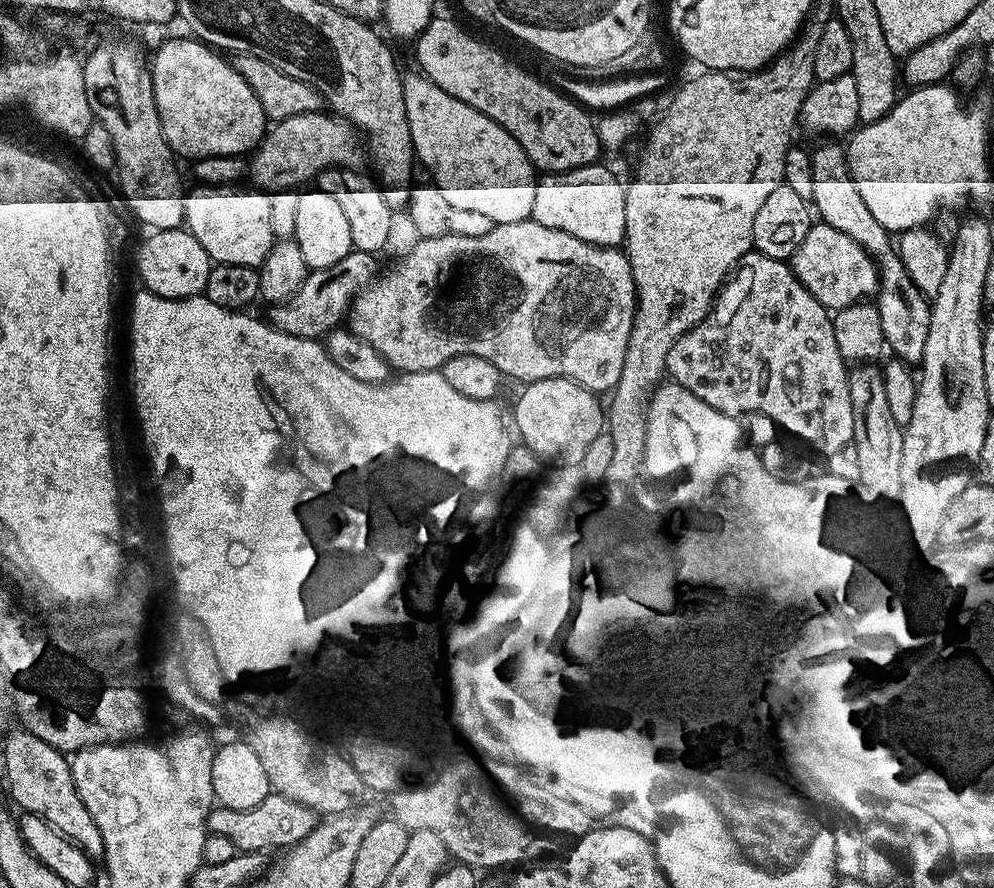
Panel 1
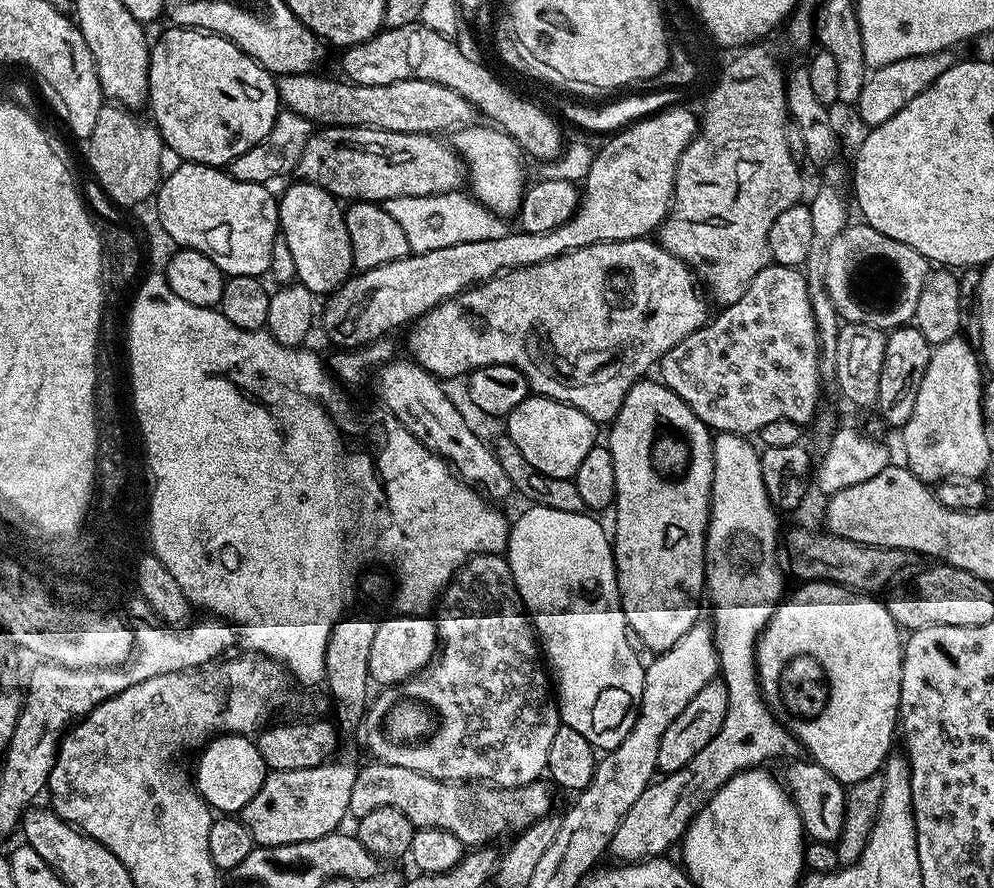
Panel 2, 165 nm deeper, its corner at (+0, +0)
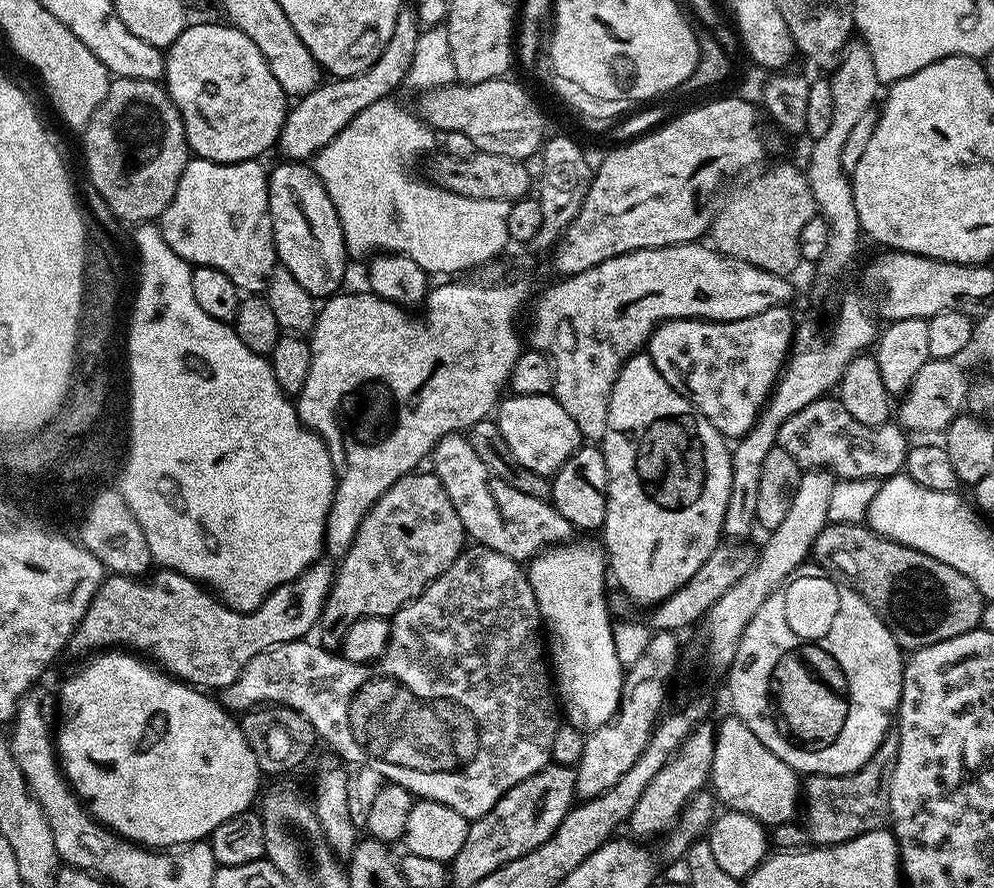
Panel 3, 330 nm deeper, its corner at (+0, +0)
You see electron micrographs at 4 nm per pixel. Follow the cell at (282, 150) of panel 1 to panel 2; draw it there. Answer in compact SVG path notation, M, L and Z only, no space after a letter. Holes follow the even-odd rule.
M324 126L306 142L302 158L298 158L295 175L303 183L326 190L344 202L370 200L383 202L403 196L441 196L457 191L466 180L463 156L452 147L426 132L387 132L377 128L342 128Z

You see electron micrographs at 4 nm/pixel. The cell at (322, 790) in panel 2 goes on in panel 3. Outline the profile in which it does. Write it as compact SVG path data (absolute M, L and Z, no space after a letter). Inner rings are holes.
M417 470L408 473L394 486L374 502L374 506L364 516L364 521L358 526L352 545L343 553L344 560L334 572L332 589L324 603L318 625L318 642L323 648L336 650L341 647L346 638L346 630L354 626L362 618L383 616L391 618L405 604L412 603L416 597L427 590L439 576L455 562L466 547L466 533L454 502L443 488L442 482L432 470Z

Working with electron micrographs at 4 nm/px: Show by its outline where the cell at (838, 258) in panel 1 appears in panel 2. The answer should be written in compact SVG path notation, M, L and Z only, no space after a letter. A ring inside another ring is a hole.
M852 222L823 249L822 256L822 283L841 321L891 330L903 328L912 320L930 271L930 261L918 250L906 242L886 238L869 224Z

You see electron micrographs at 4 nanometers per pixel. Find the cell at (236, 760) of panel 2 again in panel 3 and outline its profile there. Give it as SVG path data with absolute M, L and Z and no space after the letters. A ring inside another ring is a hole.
M100 650L89 655L85 659L89 660L73 676L66 677L64 685L60 688L60 704L64 707L65 720L64 725L60 728L60 736L58 732L54 743L64 777L72 785L73 792L84 801L88 811L104 827L112 829L116 835L132 841L133 844L153 850L175 850L186 844L207 841L212 831L222 826L222 822L226 822L226 818L234 818L234 814L242 814L253 807L262 788L262 783L260 784L262 773L254 758L254 750L250 750L244 732L234 719L233 713L229 712L219 699L212 697L211 700L208 697L211 695L207 691L168 675L147 659L139 660L138 657L131 656L128 652L116 651L120 650Z

